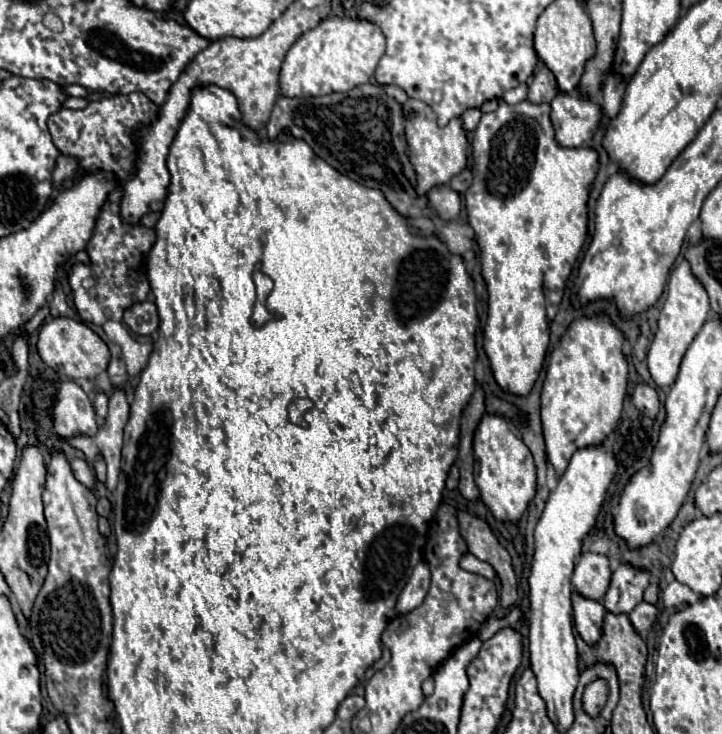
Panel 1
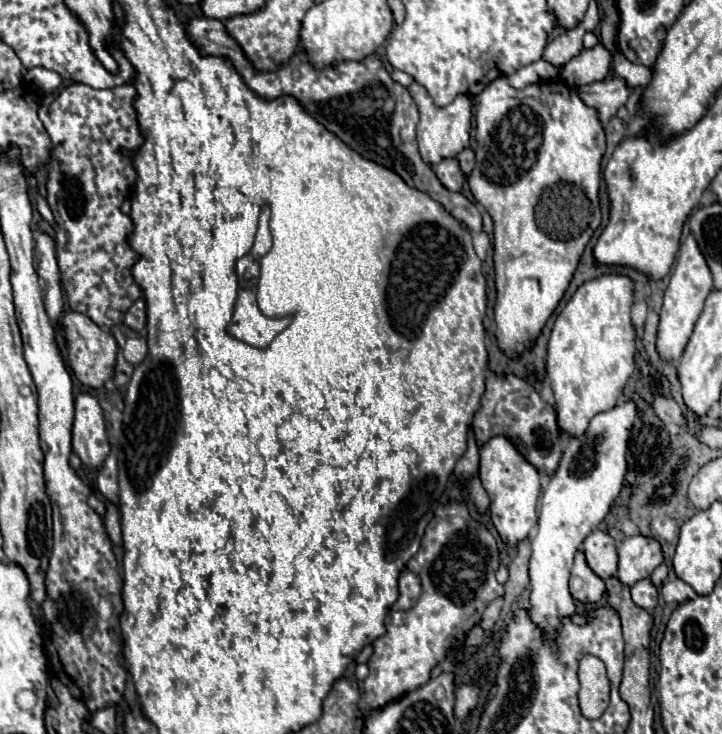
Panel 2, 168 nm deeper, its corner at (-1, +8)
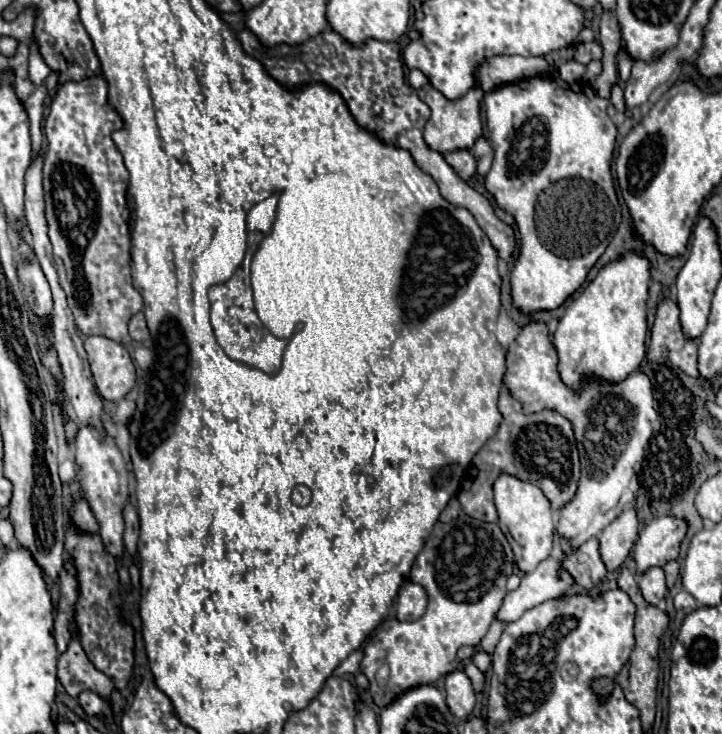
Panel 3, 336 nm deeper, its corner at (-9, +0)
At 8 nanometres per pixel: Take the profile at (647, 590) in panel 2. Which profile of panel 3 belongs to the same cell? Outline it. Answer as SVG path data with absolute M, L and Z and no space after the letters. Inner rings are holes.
M650 567L644 573L638 575L638 587L644 595L644 599L650 605L658 605L658 601L666 593L666 583L664 583L664 571L660 567Z

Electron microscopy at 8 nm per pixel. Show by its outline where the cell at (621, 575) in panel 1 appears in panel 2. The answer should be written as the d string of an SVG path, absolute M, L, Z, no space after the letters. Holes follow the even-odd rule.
M636 535L618 545L618 573L620 583L632 587L634 583L648 579L652 571L662 563L662 549L658 541Z

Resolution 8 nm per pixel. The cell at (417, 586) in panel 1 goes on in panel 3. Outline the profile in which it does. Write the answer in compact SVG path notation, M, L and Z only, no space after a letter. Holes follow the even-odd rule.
M406 581L398 593L398 603L396 603L396 617L400 621L414 621L420 619L424 615L428 603L428 595L426 591L416 585Z

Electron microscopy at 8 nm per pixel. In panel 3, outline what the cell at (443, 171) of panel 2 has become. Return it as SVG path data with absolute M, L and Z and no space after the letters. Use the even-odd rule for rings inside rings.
M460 149L460 151L452 151L452 153L446 153L444 159L456 169L456 173L468 181L474 173L476 173L476 157L466 151L466 149Z

